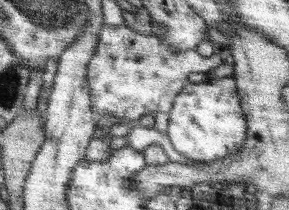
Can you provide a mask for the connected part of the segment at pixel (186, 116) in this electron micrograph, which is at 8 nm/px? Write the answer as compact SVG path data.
M231 76L201 83L188 83L169 111L168 136L178 153L201 163L223 160L244 147L248 121Z

